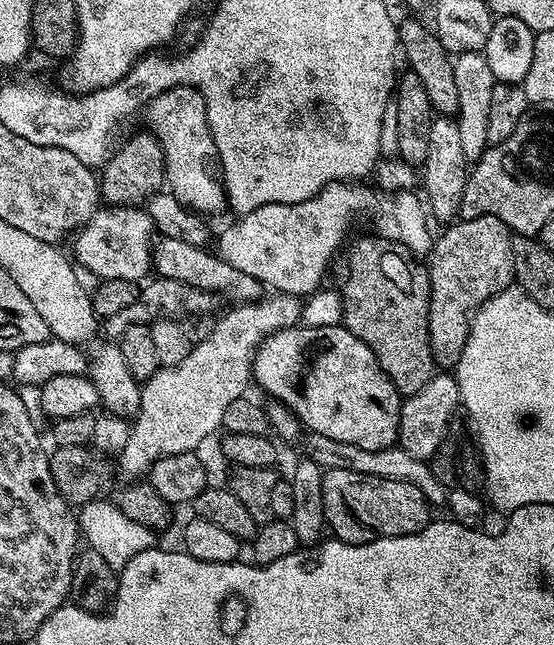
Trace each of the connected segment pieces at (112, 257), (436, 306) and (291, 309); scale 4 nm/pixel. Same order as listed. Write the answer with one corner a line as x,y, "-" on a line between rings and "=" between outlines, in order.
140,206
97,208
91,220
75,233
72,242
71,255
75,263
87,270
92,270
94,274
100,276
101,280
140,282
149,275
147,272
152,268
154,225
147,211
=
475,216
449,223
444,233
435,237
426,260
430,278
430,346
432,359
441,369
455,369
466,346
472,317
476,311
502,290
513,287
516,279
512,237
514,233
498,218
=
285,292
265,295
251,304
237,303
208,333
197,339
194,350
178,362
178,366
165,368
161,366
148,380
143,381
140,389
140,408
131,421
130,438
126,441
126,450
122,450
118,457
118,472
128,482
136,482
147,477
149,470
158,462
158,458
170,454
186,454
196,452
199,444
207,436
221,431
222,414
242,395
244,387
252,380
252,363
256,357
256,350
270,334
280,328
294,328
302,320
302,300
299,296
291,296

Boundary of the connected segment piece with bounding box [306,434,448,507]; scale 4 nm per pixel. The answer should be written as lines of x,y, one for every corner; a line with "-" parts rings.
312,434
307,438
309,439
307,459
313,460
322,470
353,470
355,473
390,478
392,481
408,481
423,490
423,496
428,500
429,505
443,507
447,503
447,487
438,482
431,465
425,460
413,458
399,446
386,450
362,450
362,446
350,446
350,442
334,442
334,438
325,436

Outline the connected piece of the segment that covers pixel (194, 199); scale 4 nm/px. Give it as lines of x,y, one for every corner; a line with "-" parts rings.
194,88
168,89
147,104
146,113
148,113
147,131
155,136
164,151
167,191
176,196
181,204
191,208
197,214
225,211
224,181
218,175
218,164
214,159
216,147
210,134
210,126
206,118
206,102
202,98
202,94

